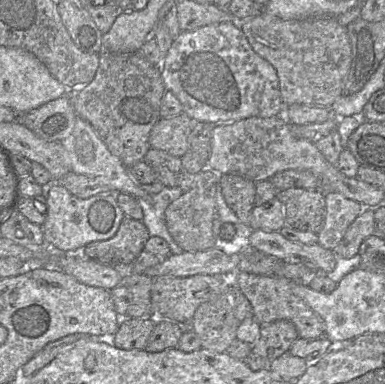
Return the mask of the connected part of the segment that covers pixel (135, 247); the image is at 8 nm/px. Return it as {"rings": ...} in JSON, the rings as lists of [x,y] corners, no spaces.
{"rings":[[[125,217],[112,238],[89,243],[81,253],[87,258],[112,265],[121,274],[123,282],[123,277],[133,274],[133,263],[150,237],[142,221]]]}

